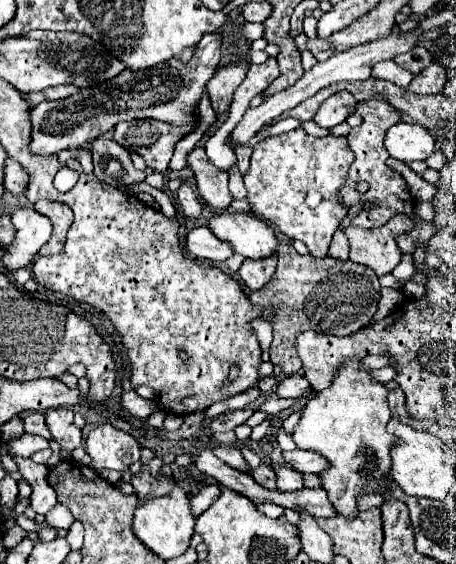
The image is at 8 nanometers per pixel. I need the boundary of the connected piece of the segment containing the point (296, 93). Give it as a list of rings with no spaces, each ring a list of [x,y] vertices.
[[[418,30],[402,32],[400,36],[388,34],[388,36],[380,38],[380,40],[372,40],[372,42],[368,42],[368,44],[360,44],[360,46],[356,46],[356,48],[348,48],[348,52],[340,52],[340,54],[336,54],[336,56],[330,56],[330,58],[324,60],[324,62],[318,62],[312,70],[304,72],[304,76],[302,76],[294,86],[290,86],[288,90],[274,94],[272,98],[268,98],[266,102],[262,102],[258,108],[246,110],[244,118],[242,118],[242,120],[238,122],[238,126],[232,130],[232,136],[234,136],[238,142],[248,142],[248,140],[260,130],[262,124],[276,120],[282,112],[286,112],[286,110],[298,106],[300,102],[304,102],[306,98],[314,96],[320,88],[324,88],[324,86],[328,86],[328,84],[334,84],[334,82],[340,82],[340,80],[366,80],[366,78],[370,78],[370,70],[372,70],[372,66],[374,66],[376,62],[380,62],[380,60],[390,60],[390,58],[394,58],[394,56],[398,56],[398,54],[402,54],[402,52],[412,50],[412,46],[416,46],[416,42],[418,42],[418,36],[420,36]]]

